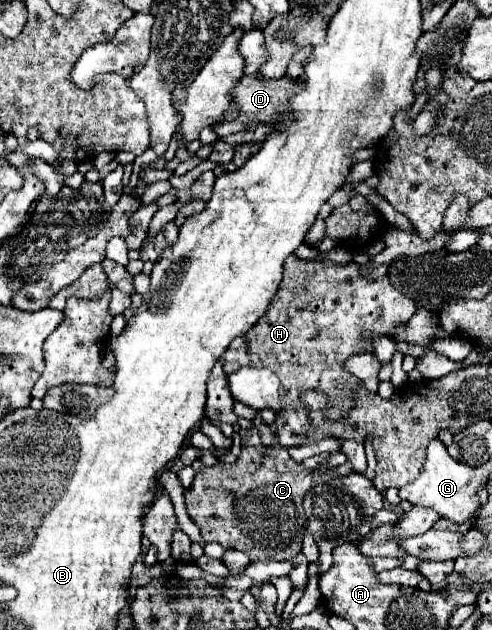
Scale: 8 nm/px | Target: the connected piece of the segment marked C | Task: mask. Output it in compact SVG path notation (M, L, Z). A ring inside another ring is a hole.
M249 427L241 431L241 453L235 463L217 463L213 467L203 467L195 473L193 485L185 491L185 505L189 517L201 529L205 541L215 541L225 549L239 549L247 553L253 561L255 559L275 559L285 561L293 559L301 551L303 533L307 529L307 519L303 511L303 497L305 493L325 479L323 473L317 469L307 469L303 463L297 463L285 447L279 443L275 445L261 445L261 437L257 427Z

